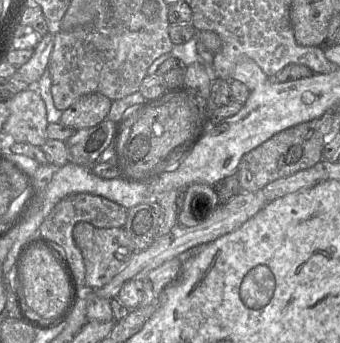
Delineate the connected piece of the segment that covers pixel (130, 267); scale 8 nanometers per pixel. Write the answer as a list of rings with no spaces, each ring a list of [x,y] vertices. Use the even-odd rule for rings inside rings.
[[[261,190],[257,192],[239,192],[228,202],[220,203],[213,213],[202,223],[193,227],[185,227],[177,224],[169,233],[158,236],[151,246],[142,251],[136,251],[109,283],[99,289],[87,291],[93,292],[95,295],[108,300],[117,298],[121,288],[126,283],[132,280],[143,280],[151,270],[159,267],[164,262],[182,255],[189,249],[201,248],[202,246],[233,232],[256,215],[267,203]]]

